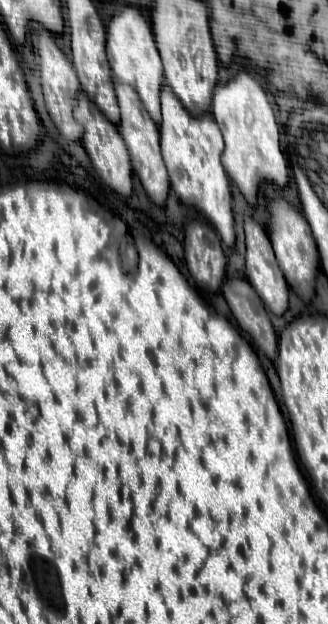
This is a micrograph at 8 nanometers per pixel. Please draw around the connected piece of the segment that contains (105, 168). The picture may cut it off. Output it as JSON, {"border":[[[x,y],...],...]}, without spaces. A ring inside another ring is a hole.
{"border":[[[80,92],[78,98],[78,106],[74,110],[78,122],[84,126],[84,138],[82,138],[82,146],[88,152],[94,170],[100,174],[100,178],[120,196],[130,196],[132,194],[132,168],[130,168],[130,156],[126,150],[126,144],[118,132],[118,128],[114,124],[110,124],[106,120],[106,116],[88,100],[88,96],[84,92]]]}

